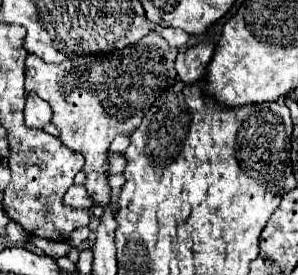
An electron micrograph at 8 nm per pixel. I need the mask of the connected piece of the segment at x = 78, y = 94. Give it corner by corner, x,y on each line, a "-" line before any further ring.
148,33
134,47
88,55
86,61
78,63
46,63
36,55
26,57
26,93
36,91
50,103
54,111
52,123
60,131
60,141
84,155
84,187
94,203
106,205
110,201
104,165
112,139
116,135
132,135
160,93
174,83
176,55
176,47
170,47
160,35

